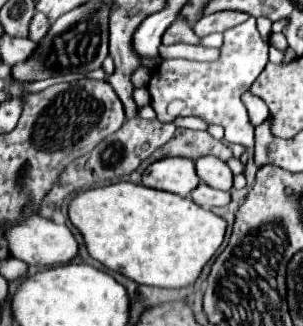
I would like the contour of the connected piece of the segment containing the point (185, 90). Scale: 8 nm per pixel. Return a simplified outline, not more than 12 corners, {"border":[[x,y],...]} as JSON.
{"border":[[256,17],[224,33],[220,59],[162,61],[158,119],[196,115],[252,149],[240,95],[268,63]]}

